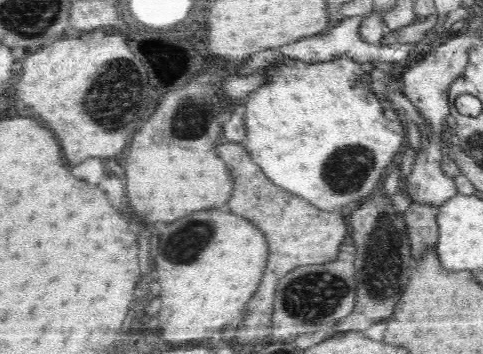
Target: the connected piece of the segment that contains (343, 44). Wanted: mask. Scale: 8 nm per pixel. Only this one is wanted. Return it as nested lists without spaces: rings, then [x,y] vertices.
[[[339,17],[325,33],[313,37],[305,37],[299,39],[299,41],[282,45],[282,47],[277,48],[277,50],[283,54],[285,59],[295,61],[317,63],[345,56],[366,67],[374,59],[378,59],[379,61],[389,61],[392,63],[405,62],[410,51],[412,51],[413,48],[420,46],[420,43],[399,44],[398,42],[394,42],[389,45],[369,43],[361,38],[359,27],[360,19],[355,19],[354,17]]]

